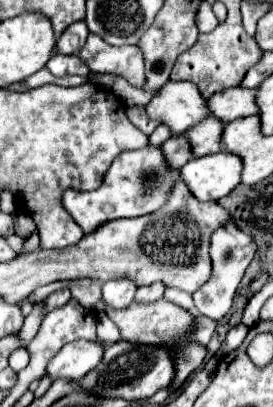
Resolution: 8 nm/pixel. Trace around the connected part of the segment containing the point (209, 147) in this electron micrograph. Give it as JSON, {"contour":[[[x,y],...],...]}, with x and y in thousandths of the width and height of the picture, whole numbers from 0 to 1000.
{"contour":[[[766,285],[722,314],[692,314],[678,334],[692,334],[692,349],[707,354],[707,383],[751,383],[788,378],[810,369],[810,334],[817,334],[824,300],[795,295],[788,285]]]}

